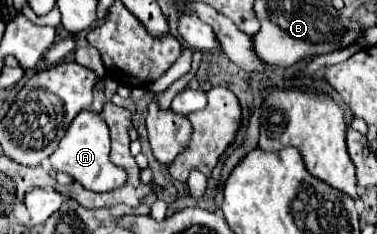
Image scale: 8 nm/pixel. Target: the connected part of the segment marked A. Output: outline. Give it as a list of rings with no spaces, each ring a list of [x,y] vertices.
[[[82,110],[72,120],[70,128],[66,130],[64,138],[60,140],[58,150],[50,156],[50,164],[54,166],[54,170],[70,174],[74,180],[84,184],[84,188],[88,188],[92,192],[110,192],[110,190],[124,186],[128,180],[128,174],[124,168],[112,164],[108,154],[110,154],[110,136],[108,136],[108,126],[106,126],[104,118],[96,112]]]

